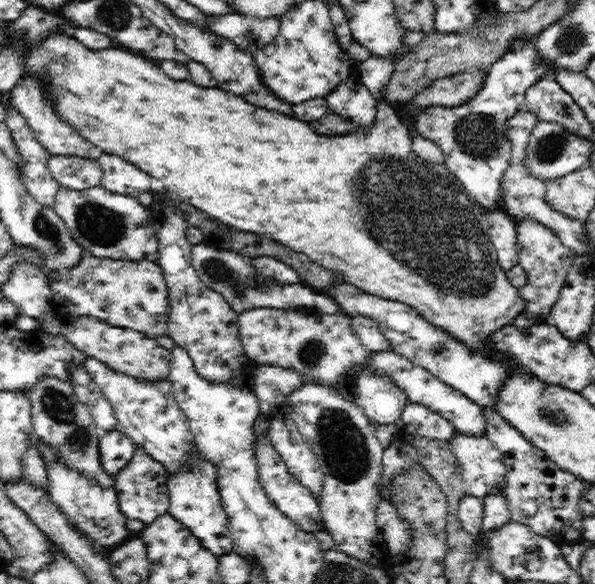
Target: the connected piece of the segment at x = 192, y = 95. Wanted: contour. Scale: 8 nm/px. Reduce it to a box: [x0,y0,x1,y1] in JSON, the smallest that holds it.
[24,27,525,361]

